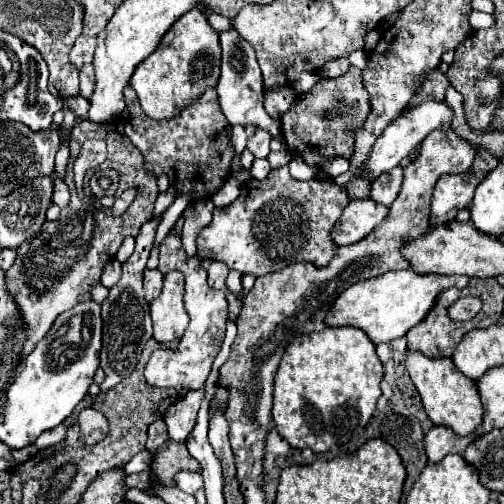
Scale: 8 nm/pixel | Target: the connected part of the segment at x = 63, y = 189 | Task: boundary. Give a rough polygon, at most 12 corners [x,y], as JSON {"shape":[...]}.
{"shape":[[60,176],[54,178],[54,200],[60,208],[68,206],[70,190]]}

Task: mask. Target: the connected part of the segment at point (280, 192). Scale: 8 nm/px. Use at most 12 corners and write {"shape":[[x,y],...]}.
{"shape":[[288,166],[244,182],[198,256],[264,276],[326,268],[346,190]]}

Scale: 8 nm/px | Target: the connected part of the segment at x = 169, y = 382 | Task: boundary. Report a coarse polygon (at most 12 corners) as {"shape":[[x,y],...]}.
{"shape":[[178,236],[160,244],[162,272],[186,276],[190,326],[175,350],[158,349],[146,382],[202,388],[220,352],[228,302]]}

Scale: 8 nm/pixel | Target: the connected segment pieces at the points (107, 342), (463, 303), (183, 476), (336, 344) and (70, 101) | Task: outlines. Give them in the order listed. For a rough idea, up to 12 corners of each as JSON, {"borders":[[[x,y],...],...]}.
{"borders":[[[162,216],[142,224],[102,302],[102,392],[128,378],[152,338],[142,272]],[[460,298],[450,306],[450,316],[470,320],[480,310],[478,298]],[[180,472],[176,484],[186,494],[204,488],[198,472]],[[360,328],[294,340],[272,420],[314,452],[364,432],[382,396]],[[82,96],[66,98],[64,110],[78,120],[88,120],[90,102]]]}

